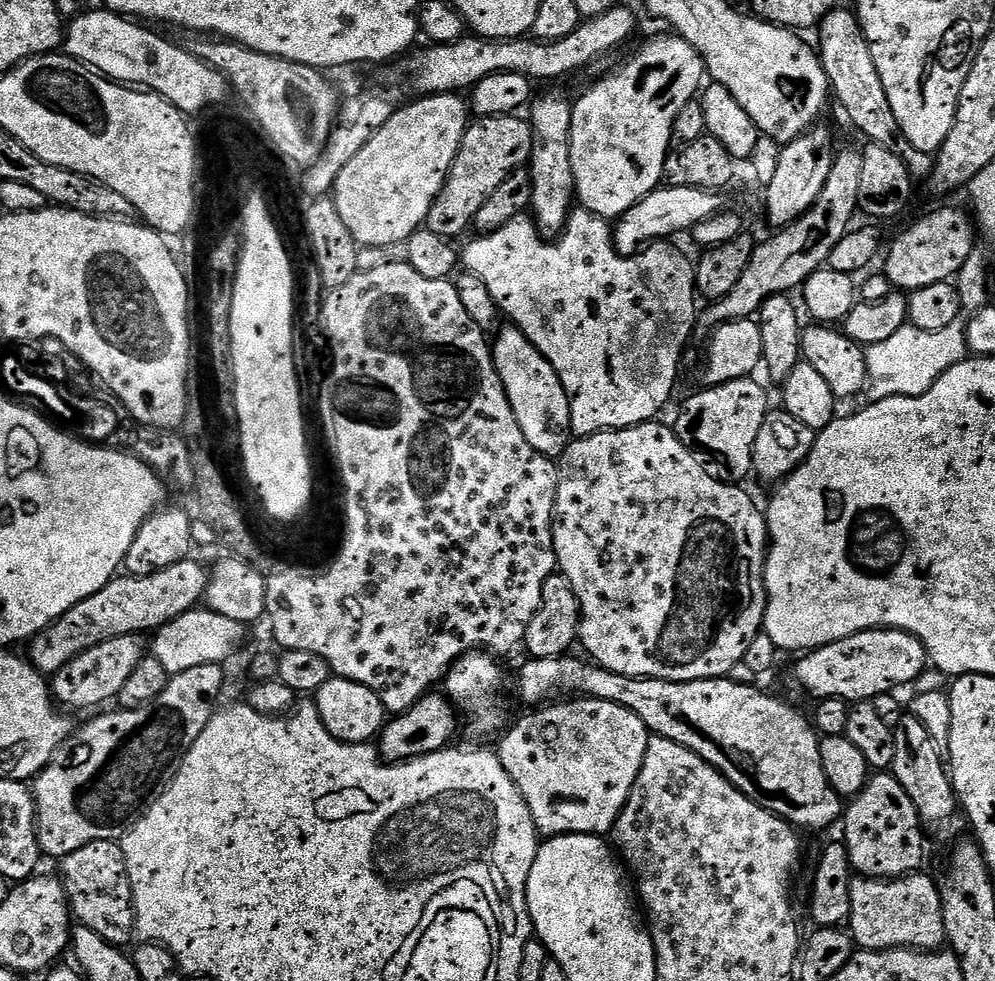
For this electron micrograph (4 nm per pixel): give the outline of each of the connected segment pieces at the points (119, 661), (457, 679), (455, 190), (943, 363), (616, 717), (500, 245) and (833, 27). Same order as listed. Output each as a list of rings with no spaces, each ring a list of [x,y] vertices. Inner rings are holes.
[[[140,636],[110,638],[78,658],[74,658],[50,680],[50,691],[57,705],[68,708],[96,708],[107,700],[115,701],[126,680],[134,674],[134,668],[146,655],[146,644]],[[65,704],[65,705],[64,705]]]
[[[473,650],[461,656],[451,668],[448,669],[447,676],[442,681],[443,691],[447,699],[468,719],[468,728],[476,736],[492,736],[503,733],[508,720],[508,708],[504,705],[504,696],[500,691],[504,688],[504,672],[500,669],[501,661],[495,655],[489,654],[483,650]]]
[[[523,115],[482,116],[469,123],[460,143],[452,169],[444,179],[438,198],[430,206],[426,228],[445,238],[460,236],[473,227],[478,210],[498,186],[510,178],[515,168],[523,168],[532,159],[532,126]]]
[[[961,310],[958,318],[948,327],[931,332],[916,328],[910,322],[902,326],[886,342],[867,345],[864,353],[866,370],[868,371],[868,387],[866,396],[869,401],[885,400],[891,396],[921,396],[958,362],[969,359],[968,327],[973,313]]]
[[[572,698],[569,704],[556,704],[532,710],[516,725],[503,733],[498,755],[506,774],[518,786],[541,837],[586,834],[603,837],[611,833],[620,812],[626,806],[630,790],[642,770],[646,746],[650,739],[648,728],[626,706],[591,698]]]
[[[577,207],[569,215],[564,231],[549,242],[542,235],[535,219],[531,215],[516,216],[500,230],[494,230],[488,235],[477,235],[462,250],[462,268],[465,272],[478,274],[482,282],[490,289],[490,298],[494,298],[496,307],[505,317],[509,316],[511,323],[519,328],[520,333],[542,353],[554,366],[558,378],[568,395],[570,402],[570,422],[573,437],[592,436],[595,432],[606,432],[613,428],[633,428],[635,424],[646,424],[657,419],[656,416],[668,404],[672,391],[676,388],[676,379],[680,376],[680,359],[684,356],[684,347],[692,336],[692,327],[696,324],[696,270],[693,261],[688,261],[672,242],[653,242],[635,256],[624,256],[617,250],[613,237],[606,229],[606,221],[602,216],[596,216],[587,209]]]
[[[851,7],[831,8],[818,25],[820,44],[818,55],[826,70],[826,78],[831,95],[840,103],[848,120],[861,132],[865,141],[886,146],[890,154],[898,154],[902,162],[906,162],[908,172],[914,178],[931,177],[934,172],[934,160],[929,153],[918,150],[902,134],[898,126],[898,118],[894,118],[894,110],[890,106],[890,98],[886,98],[886,86],[882,86],[882,77],[878,75],[878,66],[874,66],[874,54],[870,54],[870,46],[866,42],[866,34]]]

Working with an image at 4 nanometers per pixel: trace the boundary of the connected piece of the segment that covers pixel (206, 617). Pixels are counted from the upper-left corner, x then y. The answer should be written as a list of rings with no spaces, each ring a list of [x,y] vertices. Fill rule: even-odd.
[[[193,610],[182,614],[155,633],[156,641],[150,644],[151,655],[156,656],[158,662],[162,662],[162,666],[166,666],[170,674],[182,674],[195,668],[223,665],[223,660],[244,640],[245,625],[211,610],[200,611]]]

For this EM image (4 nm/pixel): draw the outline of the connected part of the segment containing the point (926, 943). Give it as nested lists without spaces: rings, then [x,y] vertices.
[[[857,875],[853,879],[847,927],[857,949],[890,952],[893,948],[911,948],[934,952],[945,947],[940,884],[924,875],[902,876],[899,880],[874,880]]]

